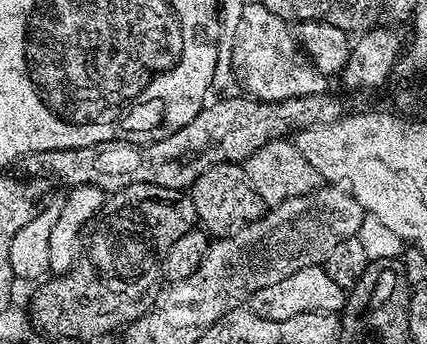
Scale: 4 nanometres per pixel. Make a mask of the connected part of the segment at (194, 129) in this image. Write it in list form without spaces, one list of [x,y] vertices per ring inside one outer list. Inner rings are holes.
[[[328,91],[303,98],[286,100],[258,100],[248,95],[229,96],[226,100],[206,103],[191,122],[187,122],[175,134],[150,144],[132,144],[126,140],[99,142],[95,146],[83,146],[58,152],[38,152],[37,168],[45,176],[54,176],[69,188],[93,184],[106,194],[123,192],[127,186],[158,184],[164,188],[187,190],[207,170],[216,164],[244,162],[267,142],[280,140],[303,128],[316,124],[330,124],[341,119],[343,109]]]

